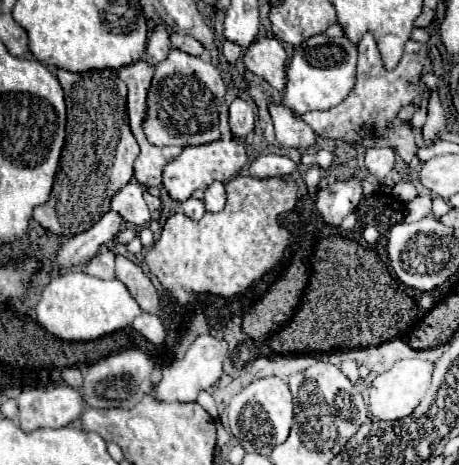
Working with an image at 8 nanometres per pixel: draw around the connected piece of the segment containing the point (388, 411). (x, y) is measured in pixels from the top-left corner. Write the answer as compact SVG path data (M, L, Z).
M401 359L389 371L375 377L369 391L369 409L373 419L403 419L421 403L433 375L433 363L421 359Z

